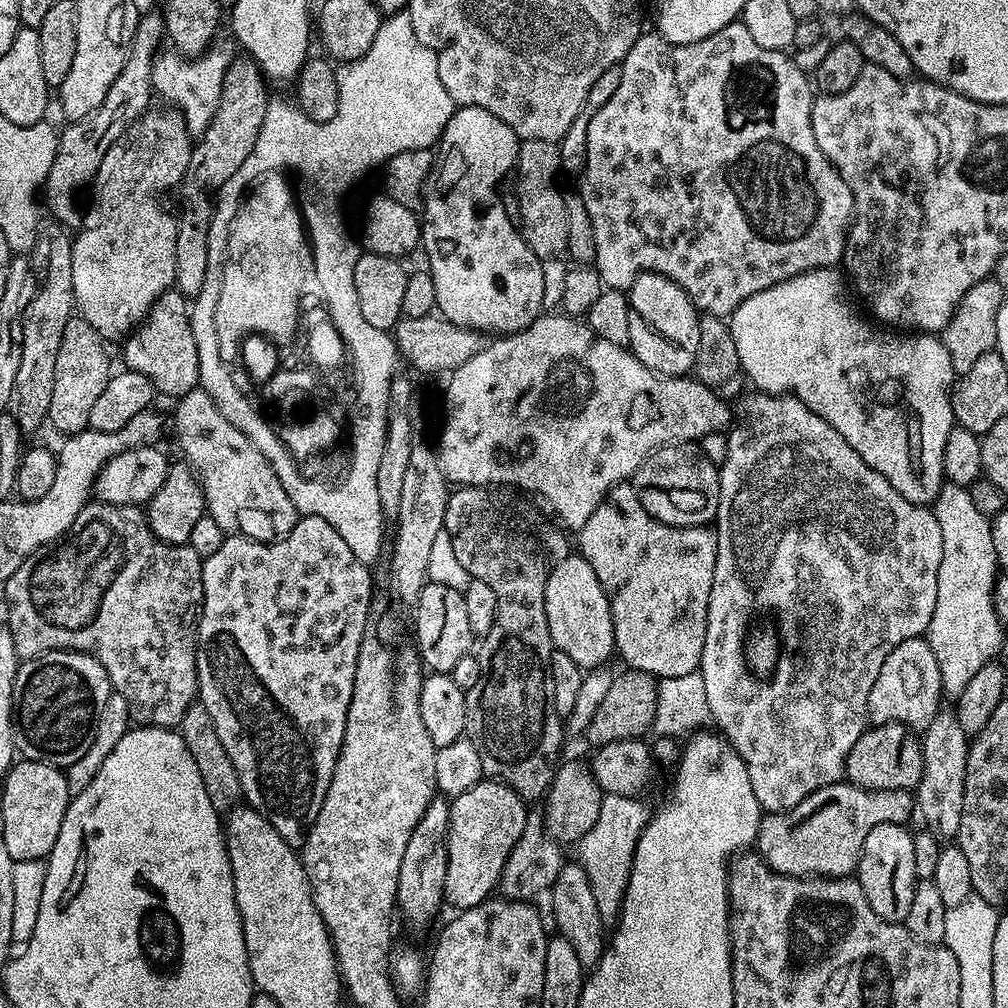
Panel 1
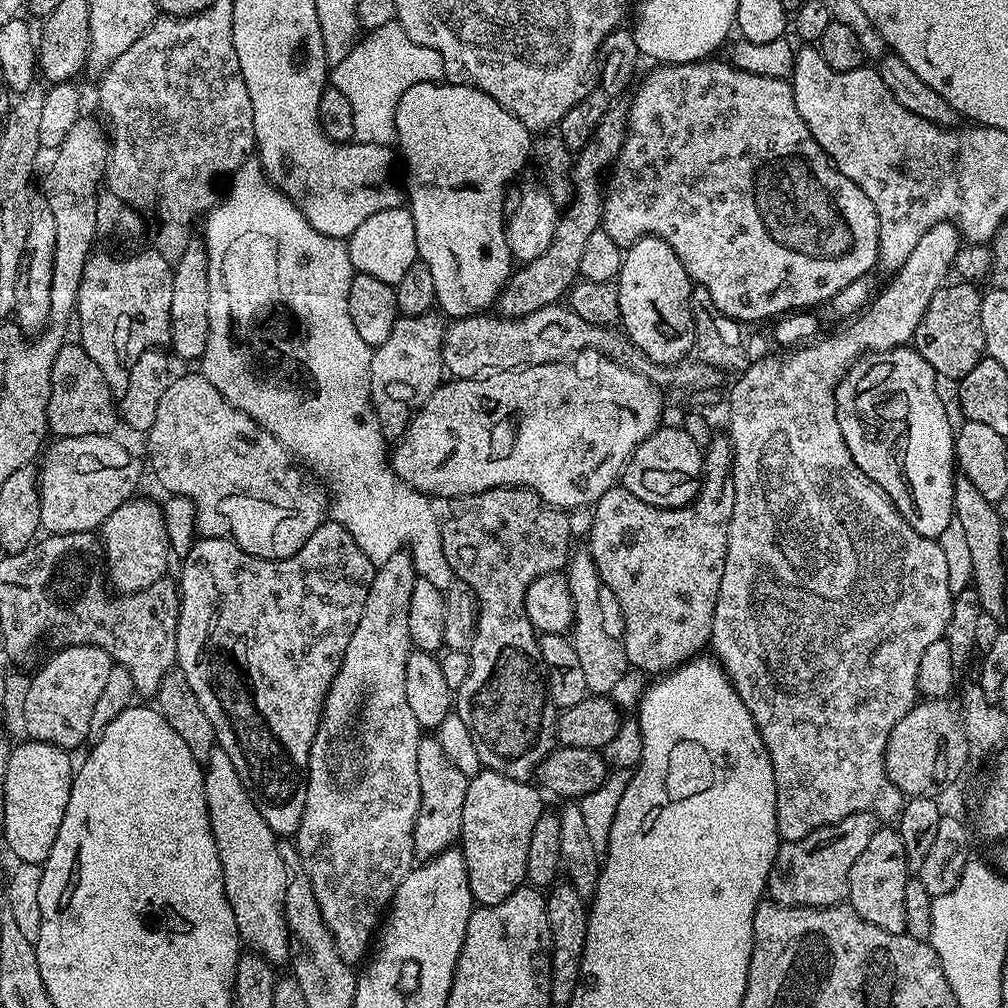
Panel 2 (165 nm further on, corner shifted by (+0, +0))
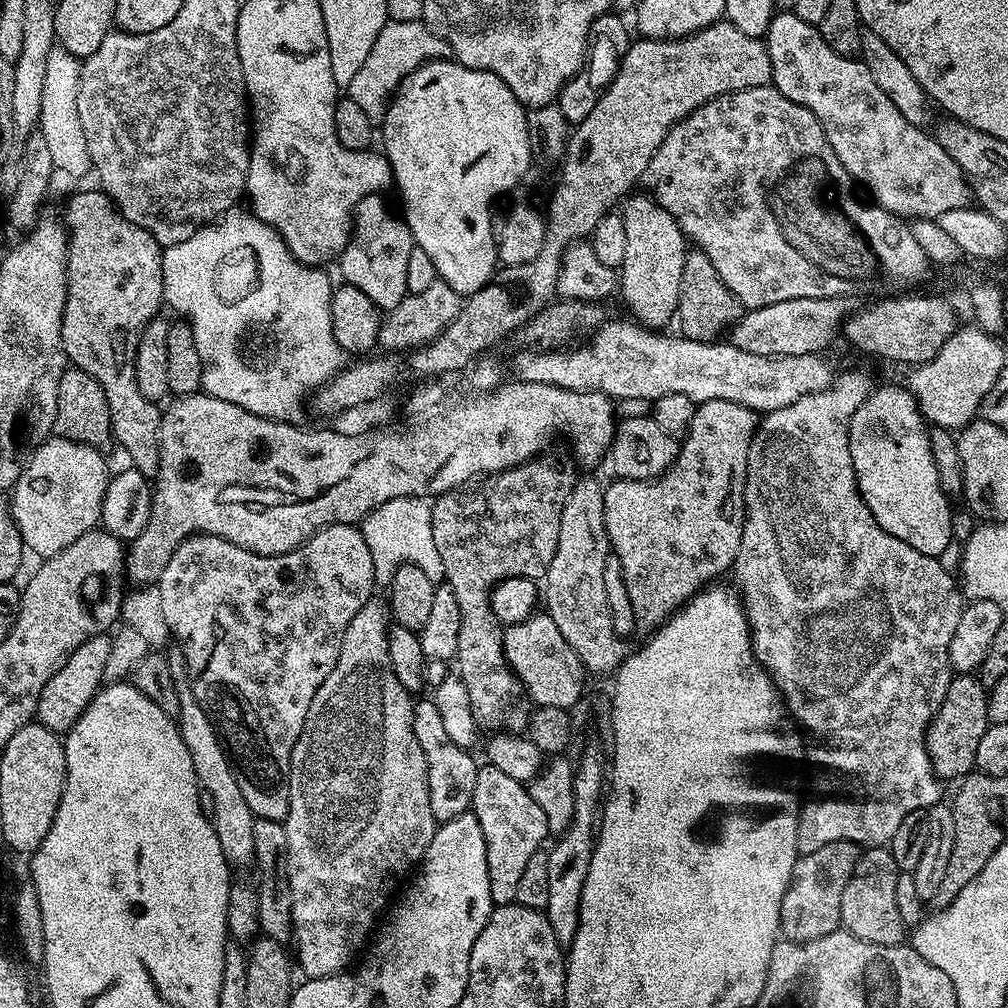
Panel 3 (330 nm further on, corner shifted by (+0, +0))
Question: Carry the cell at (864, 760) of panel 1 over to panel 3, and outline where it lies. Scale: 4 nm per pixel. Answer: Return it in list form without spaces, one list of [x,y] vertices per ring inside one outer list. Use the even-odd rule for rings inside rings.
[[[953,675],[942,706],[928,724],[926,737],[932,769],[936,771],[936,775],[940,777],[941,781],[959,781],[976,768],[978,742],[982,742],[982,734],[986,734],[986,730],[990,727],[986,714],[987,701],[988,689],[984,687],[979,675]]]

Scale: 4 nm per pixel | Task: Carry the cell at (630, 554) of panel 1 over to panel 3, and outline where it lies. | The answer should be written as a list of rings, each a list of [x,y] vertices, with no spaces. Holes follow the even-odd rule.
[[[706,400],[696,404],[696,412],[693,414],[691,422],[689,422],[688,433],[686,436],[687,442],[689,441],[692,444],[696,444],[696,448],[687,448],[687,446],[681,447],[680,452],[676,455],[676,460],[673,464],[668,467],[664,473],[660,476],[657,476],[655,480],[622,480],[619,478],[613,479],[613,484],[610,483],[604,489],[604,513],[606,514],[606,534],[608,535],[608,543],[610,545],[611,555],[614,557],[615,563],[616,560],[620,563],[620,576],[624,579],[624,592],[628,595],[628,604],[632,607],[632,616],[636,619],[636,624],[641,628],[642,631],[648,632],[644,634],[655,633],[656,629],[660,627],[661,624],[664,624],[674,615],[674,613],[679,612],[685,604],[691,601],[692,597],[698,592],[703,592],[705,588],[709,587],[713,582],[719,581],[716,580],[724,571],[731,569],[736,562],[736,555],[738,554],[738,546],[742,546],[742,526],[744,525],[744,475],[746,474],[746,466],[748,465],[748,455],[750,454],[750,446],[752,445],[752,439],[756,433],[758,427],[758,416],[753,409],[746,407],[744,404],[739,404],[738,402],[726,402],[725,400]]]

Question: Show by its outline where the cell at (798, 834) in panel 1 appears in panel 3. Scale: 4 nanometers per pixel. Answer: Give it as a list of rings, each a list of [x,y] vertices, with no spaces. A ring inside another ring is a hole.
[[[843,840],[842,842],[830,842],[813,852],[805,852],[797,859],[794,874],[790,878],[786,894],[782,898],[782,910],[780,911],[780,930],[785,941],[817,940],[841,927],[842,890],[846,890],[846,882],[850,882],[850,874],[856,863],[860,861],[861,851],[861,845]]]

